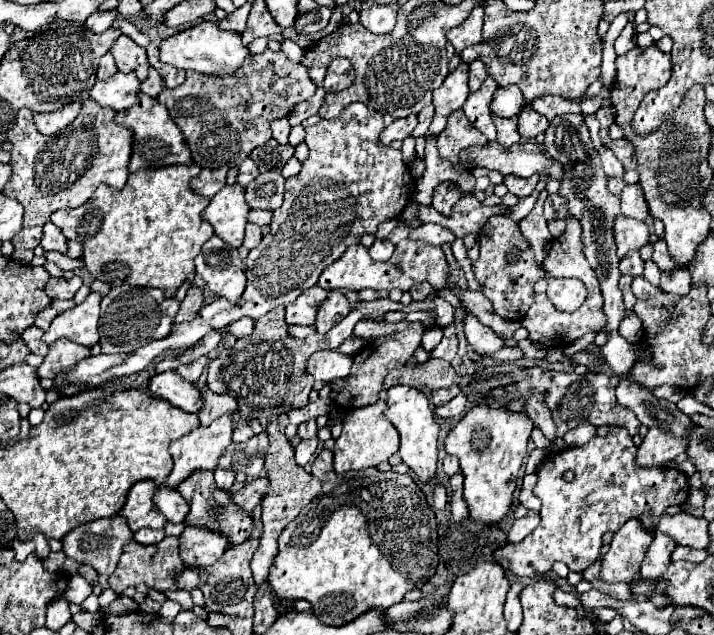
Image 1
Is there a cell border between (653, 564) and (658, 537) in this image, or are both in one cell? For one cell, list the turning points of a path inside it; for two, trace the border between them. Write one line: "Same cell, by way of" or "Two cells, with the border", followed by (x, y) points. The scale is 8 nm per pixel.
Same cell, by way of (659, 551)

